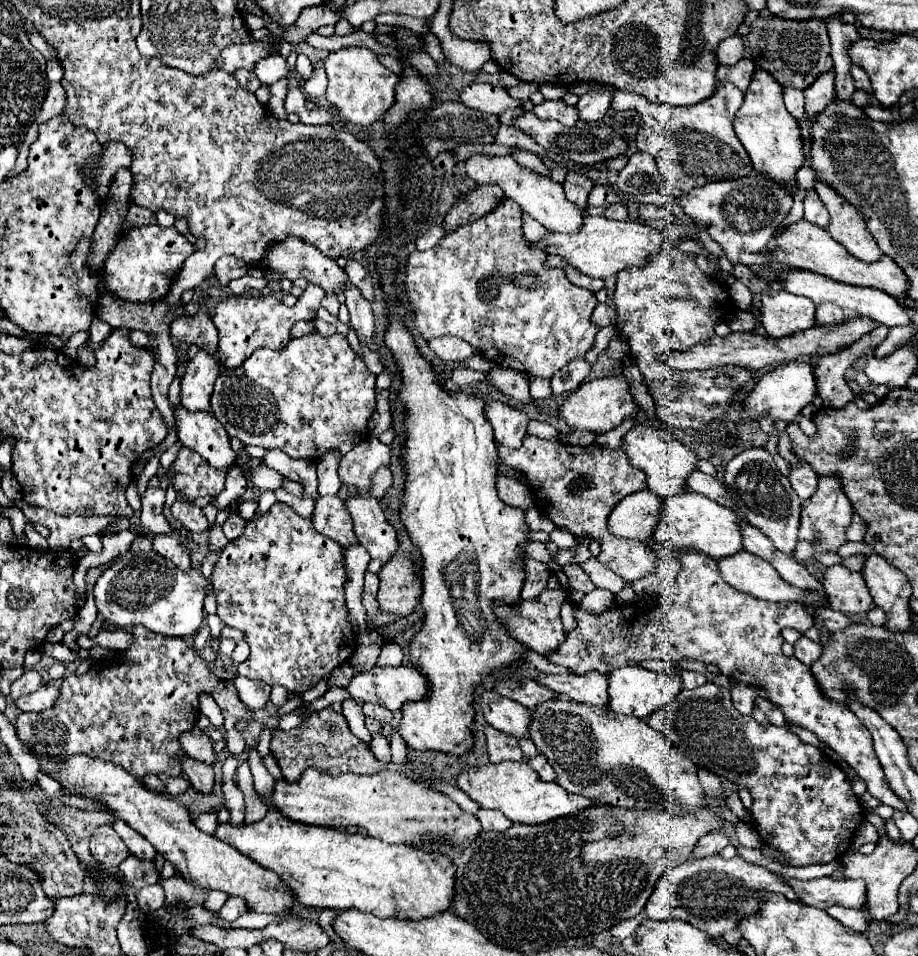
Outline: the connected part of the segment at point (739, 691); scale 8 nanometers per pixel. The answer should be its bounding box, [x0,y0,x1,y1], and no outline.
[732,684,756,714]

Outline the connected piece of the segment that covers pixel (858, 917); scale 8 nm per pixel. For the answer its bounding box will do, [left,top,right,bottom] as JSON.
[826,906,868,932]

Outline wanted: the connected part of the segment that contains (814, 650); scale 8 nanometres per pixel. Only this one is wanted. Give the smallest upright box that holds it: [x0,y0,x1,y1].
[794,636,822,666]

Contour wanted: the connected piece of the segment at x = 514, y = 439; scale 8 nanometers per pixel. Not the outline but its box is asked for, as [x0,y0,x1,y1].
[484,400,530,448]

